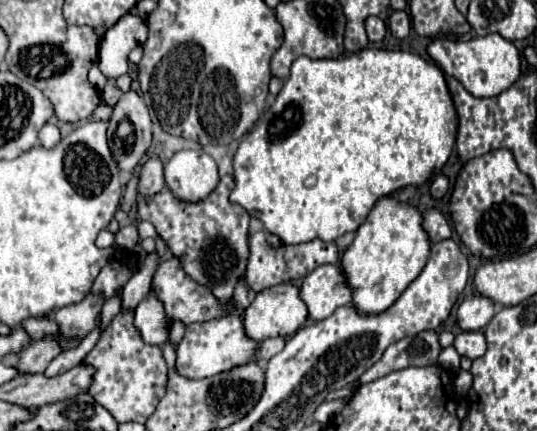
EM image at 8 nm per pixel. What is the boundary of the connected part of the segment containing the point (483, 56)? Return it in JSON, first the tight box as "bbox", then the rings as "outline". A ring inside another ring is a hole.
{"bbox":[427,34,521,98],"outline":[[[499,34],[491,36],[475,36],[469,42],[451,42],[447,38],[437,38],[429,44],[427,48],[429,56],[443,68],[445,74],[457,78],[463,88],[477,96],[477,98],[487,98],[487,96],[499,96],[511,84],[515,84],[521,78],[521,52],[515,48],[513,42],[505,40]]]}

